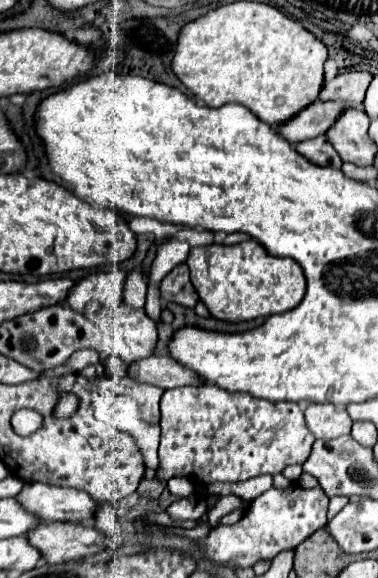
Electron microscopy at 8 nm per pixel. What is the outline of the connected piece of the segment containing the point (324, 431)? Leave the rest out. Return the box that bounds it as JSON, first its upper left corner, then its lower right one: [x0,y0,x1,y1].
[306,404,352,438]

